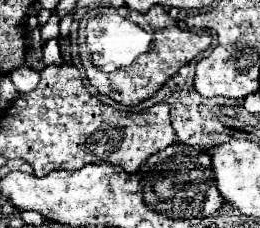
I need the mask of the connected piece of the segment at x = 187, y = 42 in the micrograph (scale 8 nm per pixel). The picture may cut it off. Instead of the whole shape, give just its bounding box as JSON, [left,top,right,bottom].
[83,27,213,105]

